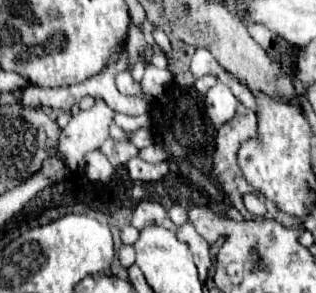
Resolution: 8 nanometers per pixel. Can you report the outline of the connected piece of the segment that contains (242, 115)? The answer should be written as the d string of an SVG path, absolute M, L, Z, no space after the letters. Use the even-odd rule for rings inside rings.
M239 106L235 118L231 122L223 124L217 130L217 150L215 150L215 156L213 156L213 172L215 172L217 180L219 180L219 184L223 186L225 194L229 196L229 200L233 202L233 206L243 214L245 220L259 220L259 218L255 218L253 214L249 214L243 208L243 194L247 194L247 192L255 192L257 194L257 190L253 186L249 186L247 180L243 178L243 174L239 170L239 164L237 164L237 152L239 152L239 148L241 148L243 142L247 142L247 140L251 140L255 136L257 136L257 116L255 116L255 112Z

